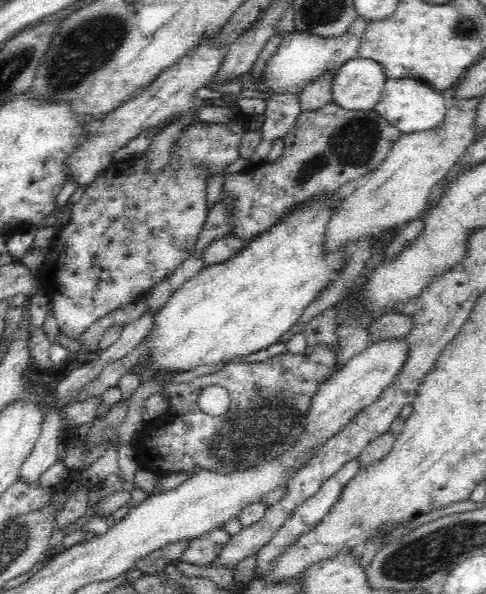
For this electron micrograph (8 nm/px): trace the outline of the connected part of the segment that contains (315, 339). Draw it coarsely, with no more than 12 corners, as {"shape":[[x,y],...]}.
{"shape":[[325,309],[303,331],[307,348],[338,348],[336,311]]}

